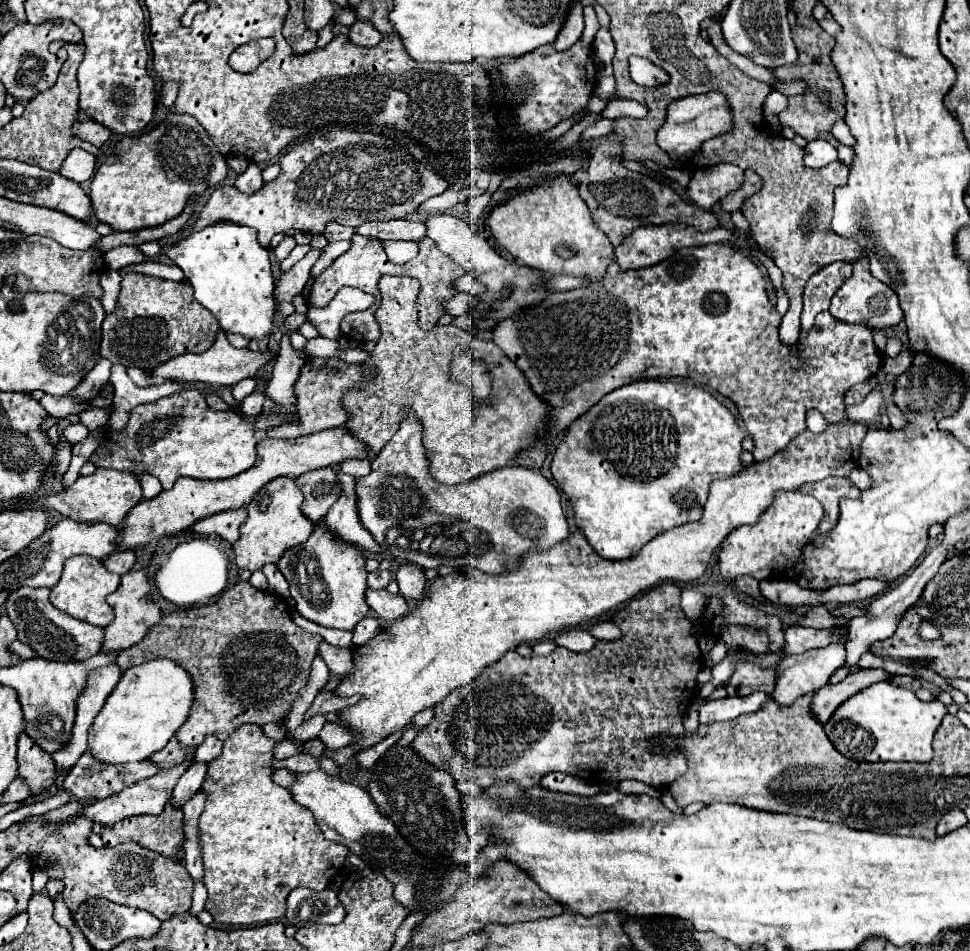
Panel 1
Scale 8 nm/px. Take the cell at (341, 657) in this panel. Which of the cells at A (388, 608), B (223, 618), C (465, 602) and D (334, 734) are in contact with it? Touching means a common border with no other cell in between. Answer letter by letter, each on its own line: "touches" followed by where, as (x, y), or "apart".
A: apart
B: touches (318, 647)
C: touches (353, 666)
D: apart

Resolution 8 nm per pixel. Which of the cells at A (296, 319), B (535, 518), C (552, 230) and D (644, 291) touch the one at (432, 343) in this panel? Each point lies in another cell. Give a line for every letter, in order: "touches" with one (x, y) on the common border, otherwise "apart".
A: apart
B: touches (428, 455)
C: apart
D: touches (533, 390)

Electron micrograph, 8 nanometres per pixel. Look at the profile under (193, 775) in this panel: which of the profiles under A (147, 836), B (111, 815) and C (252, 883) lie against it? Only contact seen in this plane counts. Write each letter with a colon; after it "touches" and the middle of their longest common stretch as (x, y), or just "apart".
A: touches (175, 807)
B: touches (178, 780)
C: touches (204, 777)

